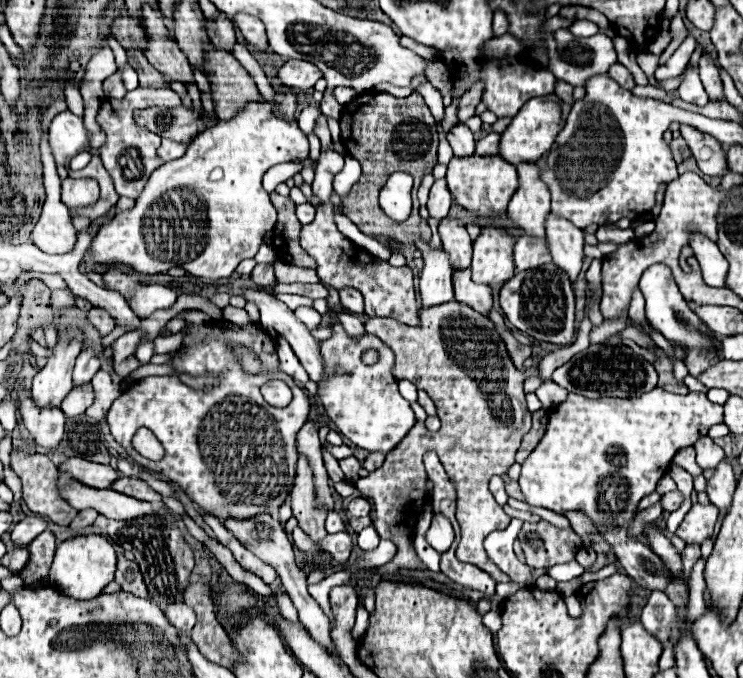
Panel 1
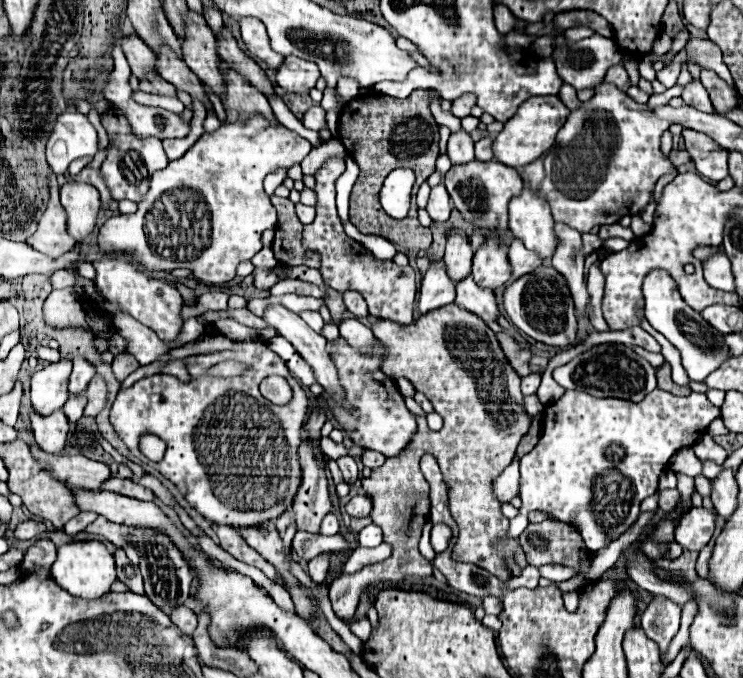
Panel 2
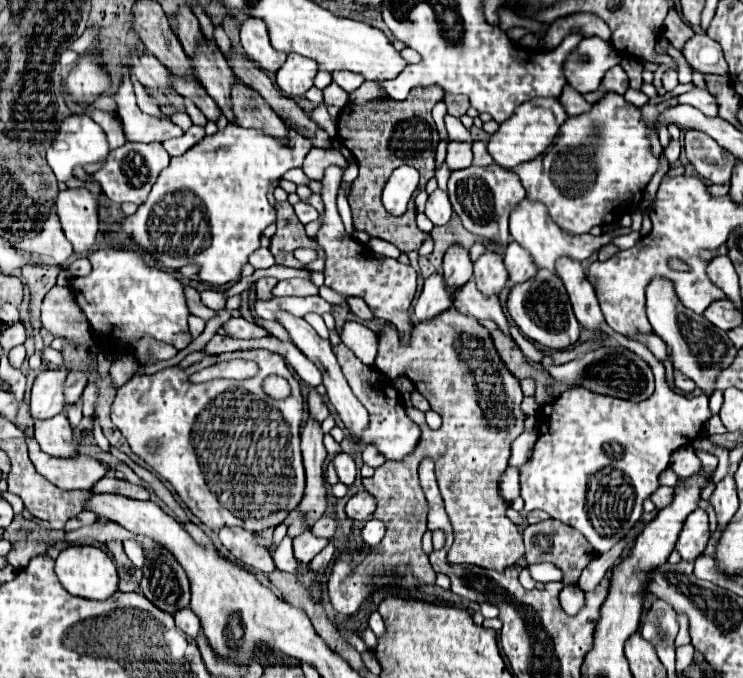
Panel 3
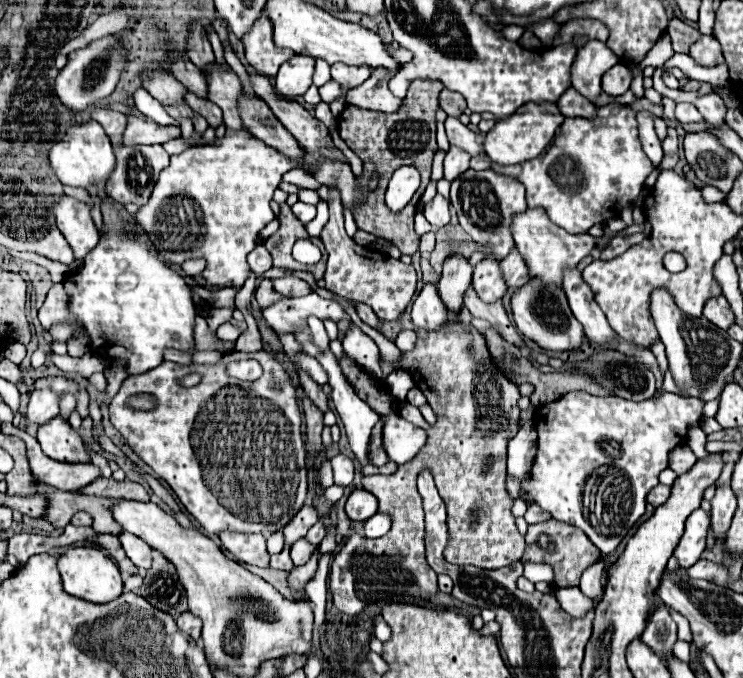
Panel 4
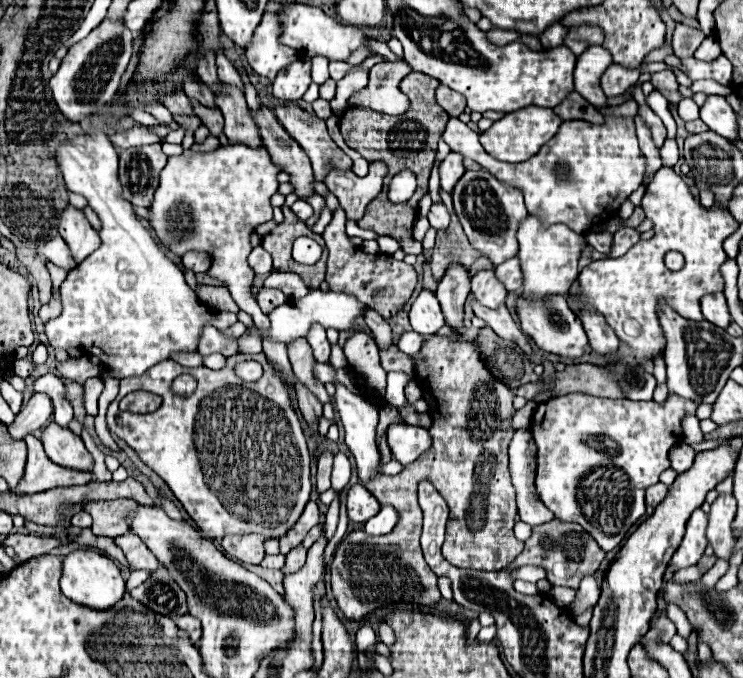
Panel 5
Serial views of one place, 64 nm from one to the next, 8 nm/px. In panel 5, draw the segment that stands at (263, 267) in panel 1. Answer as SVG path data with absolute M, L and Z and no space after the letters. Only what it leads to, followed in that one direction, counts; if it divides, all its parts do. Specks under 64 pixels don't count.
M262 288L258 294L256 294L256 300L260 304L260 308L264 310L264 314L268 314L268 310L274 310L276 306L284 304L288 298L284 298L284 294L280 290L268 290L268 288Z

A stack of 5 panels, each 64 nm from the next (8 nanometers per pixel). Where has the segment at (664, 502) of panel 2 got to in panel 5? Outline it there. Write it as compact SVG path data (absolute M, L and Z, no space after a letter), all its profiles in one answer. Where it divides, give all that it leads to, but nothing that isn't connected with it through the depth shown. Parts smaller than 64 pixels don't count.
M658 482L656 486L652 486L652 488L646 490L646 504L648 506L658 506L666 498L666 494L668 494L668 486L662 484L662 482Z

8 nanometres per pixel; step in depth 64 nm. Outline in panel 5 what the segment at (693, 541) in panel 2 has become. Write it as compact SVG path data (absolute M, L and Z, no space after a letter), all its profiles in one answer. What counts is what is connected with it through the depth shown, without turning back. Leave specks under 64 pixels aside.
M700 508L694 510L688 524L686 524L684 540L682 540L682 544L678 546L678 550L674 552L674 556L670 560L674 570L694 566L704 556L704 548L708 544L706 526L708 526L708 514L702 512Z

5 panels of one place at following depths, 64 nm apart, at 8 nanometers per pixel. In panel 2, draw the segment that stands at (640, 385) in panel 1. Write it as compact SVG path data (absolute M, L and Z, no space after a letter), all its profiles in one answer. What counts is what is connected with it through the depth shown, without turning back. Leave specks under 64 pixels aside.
M612 342L594 346L572 358L568 364L554 368L552 378L566 390L586 392L596 398L622 398L632 402L640 402L656 388L656 368L638 356L630 346Z

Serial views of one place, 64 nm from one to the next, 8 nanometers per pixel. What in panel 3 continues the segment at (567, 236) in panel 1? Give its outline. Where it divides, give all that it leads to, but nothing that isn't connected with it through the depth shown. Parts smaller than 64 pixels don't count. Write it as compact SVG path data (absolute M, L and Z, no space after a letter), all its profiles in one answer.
M562 256L556 260L556 274L564 280L578 322L584 328L596 330L596 334L600 334L598 326L600 322L604 322L604 316L600 312L594 286L586 280L582 264L578 260L570 260L568 256Z

